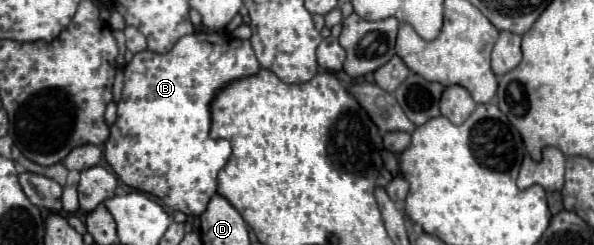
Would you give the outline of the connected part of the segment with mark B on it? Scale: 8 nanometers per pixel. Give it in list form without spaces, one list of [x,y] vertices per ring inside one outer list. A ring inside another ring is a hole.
[[[196,31],[182,37],[174,49],[164,55],[152,51],[136,53],[124,67],[124,89],[118,101],[118,117],[110,129],[110,137],[104,149],[106,161],[128,187],[156,195],[174,211],[182,211],[194,217],[202,215],[210,197],[216,193],[218,171],[230,157],[230,143],[226,139],[210,139],[212,101],[232,81],[252,77],[258,71],[260,65],[254,57],[250,41],[210,31]]]

